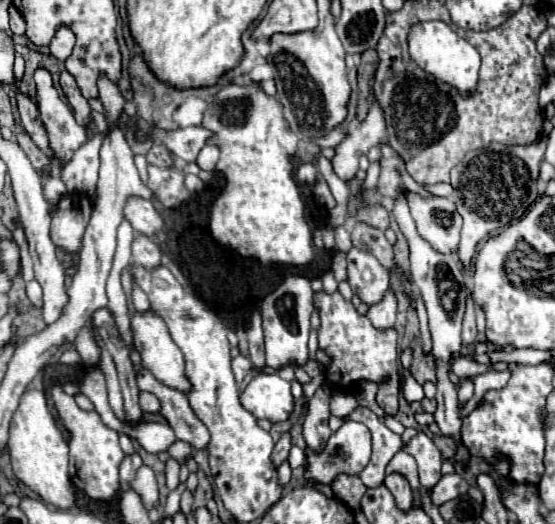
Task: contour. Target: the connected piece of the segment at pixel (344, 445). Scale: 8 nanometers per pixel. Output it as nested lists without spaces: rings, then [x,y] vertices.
[[[346,421],[338,431],[334,431],[326,443],[326,447],[322,451],[312,451],[310,447],[306,447],[306,459],[308,465],[304,469],[304,479],[316,481],[316,483],[324,483],[330,485],[338,475],[348,473],[348,475],[360,475],[360,471],[368,465],[370,461],[370,453],[372,453],[372,443],[370,443],[370,429],[364,423],[354,423],[354,421]]]

